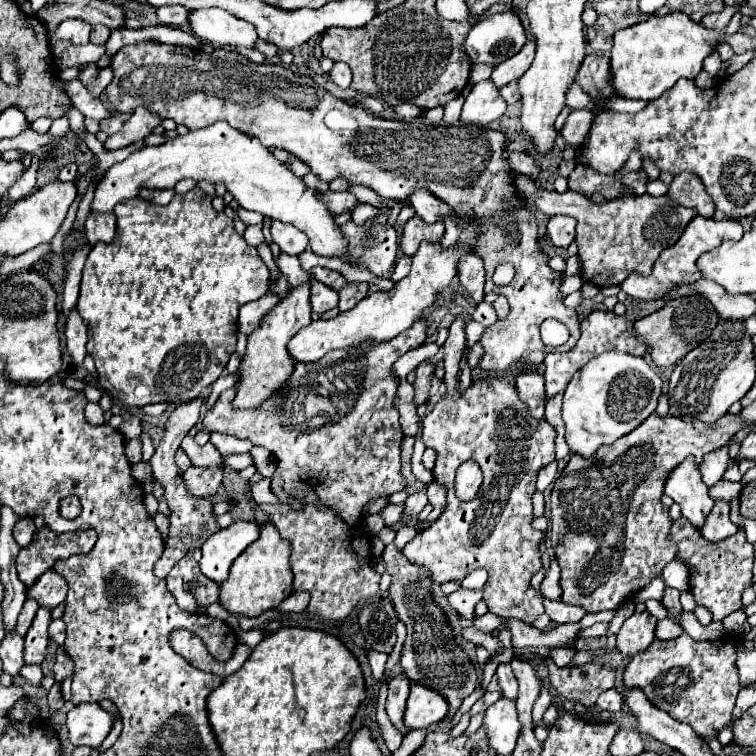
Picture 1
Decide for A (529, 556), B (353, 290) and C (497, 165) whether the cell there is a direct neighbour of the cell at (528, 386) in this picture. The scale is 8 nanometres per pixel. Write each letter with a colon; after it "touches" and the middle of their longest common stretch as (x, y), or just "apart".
A: touches (525, 402)
B: apart
C: touches (529, 368)

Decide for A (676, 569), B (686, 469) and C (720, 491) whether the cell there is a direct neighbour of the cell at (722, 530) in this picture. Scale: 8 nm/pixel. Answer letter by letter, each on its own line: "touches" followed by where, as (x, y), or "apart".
A: apart
B: touches (707, 515)
C: touches (722, 500)

